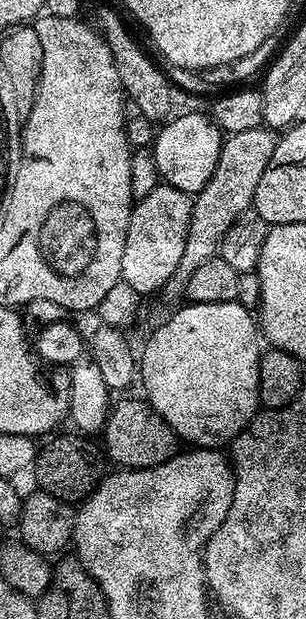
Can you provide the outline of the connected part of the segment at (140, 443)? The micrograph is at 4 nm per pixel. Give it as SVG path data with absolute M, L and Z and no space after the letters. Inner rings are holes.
M120 397L120 399L111 404L108 420L104 423L102 432L102 450L109 460L112 459L124 469L139 469L142 467L157 467L166 461L170 461L178 454L178 436L174 429L170 429L170 425L166 425L166 421L155 411L148 402L147 398L140 399L124 399L128 397Z

